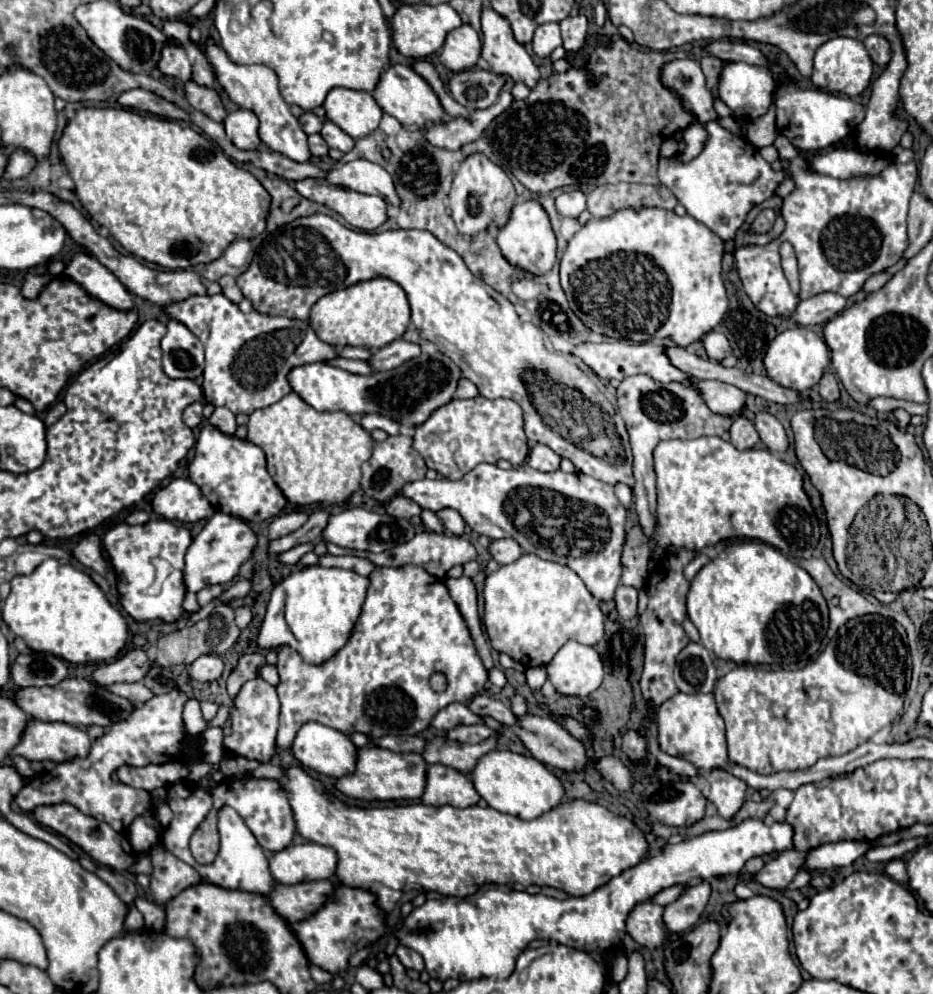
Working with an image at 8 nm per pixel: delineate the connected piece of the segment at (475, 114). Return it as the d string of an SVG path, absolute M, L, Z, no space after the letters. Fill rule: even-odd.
M508 91L500 93L498 101L484 109L484 111L472 111L470 119L448 119L444 123L438 123L434 127L428 127L424 137L430 145L438 149L458 151L460 147L476 141L482 137L482 131L490 125L494 117L498 117L504 109L508 109L512 103L512 95Z

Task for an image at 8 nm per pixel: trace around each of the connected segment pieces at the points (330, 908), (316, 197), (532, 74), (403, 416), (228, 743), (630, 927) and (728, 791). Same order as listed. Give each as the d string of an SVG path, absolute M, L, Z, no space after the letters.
M338 885L334 897L330 897L322 909L308 917L302 923L292 925L296 937L300 939L306 957L312 965L318 965L330 973L340 973L348 969L348 959L352 953L364 947L362 941L376 941L386 933L386 923L382 919L380 907L376 905L376 897L362 889L352 889L346 885Z
M302 179L296 181L294 187L302 197L326 205L328 209L342 215L352 227L362 231L374 231L388 219L386 203L378 195L356 193L324 183L322 179Z
M484 9L482 33L482 57L490 65L490 71L534 89L540 79L540 71L528 51L520 43L516 43L510 23L494 9Z
M422 353L404 363L404 367L372 375L348 373L326 363L308 363L292 369L288 375L292 389L316 411L344 411L348 415L380 413L398 421L400 427L418 427L428 419L428 415L432 415L432 411L444 407L444 403L450 403L456 395L460 379L460 367L456 367L456 363L452 363L452 359L448 359L444 353Z
M256 677L252 681L246 681L238 695L234 697L234 709L230 711L230 721L232 721L232 735L224 739L224 749L242 755L248 759L256 759L260 763L270 761L274 755L274 739L278 731L278 713L280 713L280 701L276 695L276 687L266 683L264 679Z
M644 901L638 903L628 919L626 919L626 931L632 935L632 939L642 945L642 947L650 947L656 949L658 945L664 943L666 931L664 931L664 921L662 921L662 907L652 903L652 901Z
M722 769L710 771L706 779L710 783L708 801L716 805L718 813L724 819L732 819L732 815L736 815L736 811L740 811L740 807L744 805L748 785Z

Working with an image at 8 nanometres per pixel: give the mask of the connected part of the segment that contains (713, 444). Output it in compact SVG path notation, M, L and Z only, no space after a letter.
M720 437L662 441L654 449L654 469L658 477L658 551L653 555L656 564L670 545L702 551L708 545L732 537L764 541L792 559L808 559L818 545L820 527L810 497L804 491L802 475L794 465L780 461L768 449L738 451L732 443L722 441Z

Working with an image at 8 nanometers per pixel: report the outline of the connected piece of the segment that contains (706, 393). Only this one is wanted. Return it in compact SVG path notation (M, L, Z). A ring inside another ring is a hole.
M692 381L692 383L702 391L702 399L716 415L728 417L740 411L740 407L746 401L746 393L728 383L720 383L720 381Z

